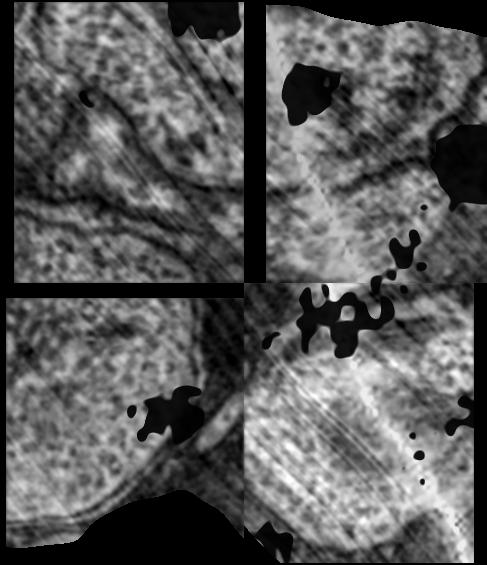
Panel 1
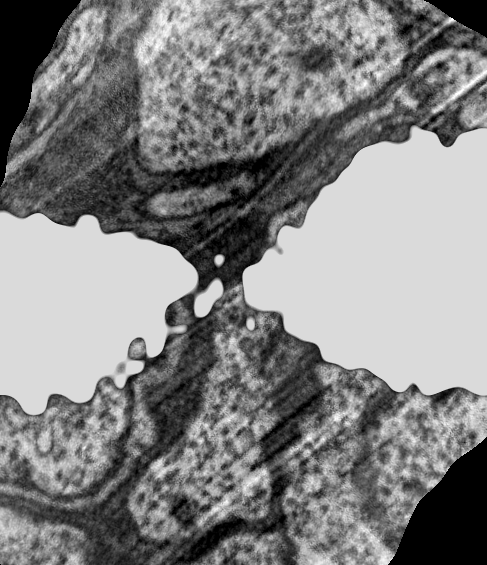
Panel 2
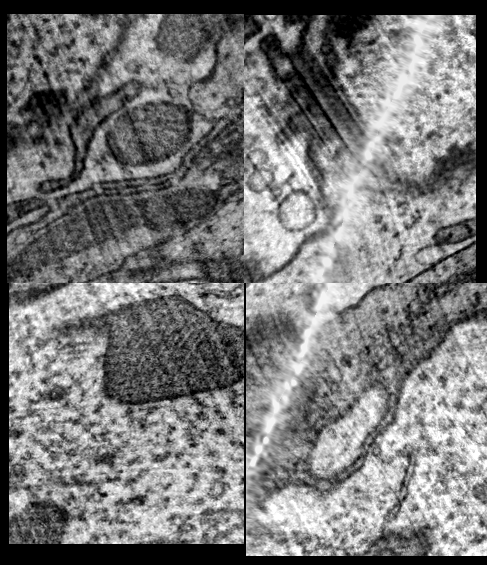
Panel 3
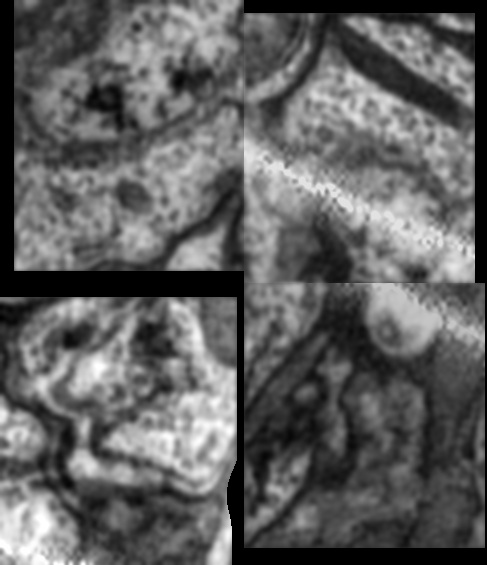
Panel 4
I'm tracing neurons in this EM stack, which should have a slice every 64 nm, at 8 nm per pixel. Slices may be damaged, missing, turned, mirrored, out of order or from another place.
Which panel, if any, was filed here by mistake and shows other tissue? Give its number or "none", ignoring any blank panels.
3

